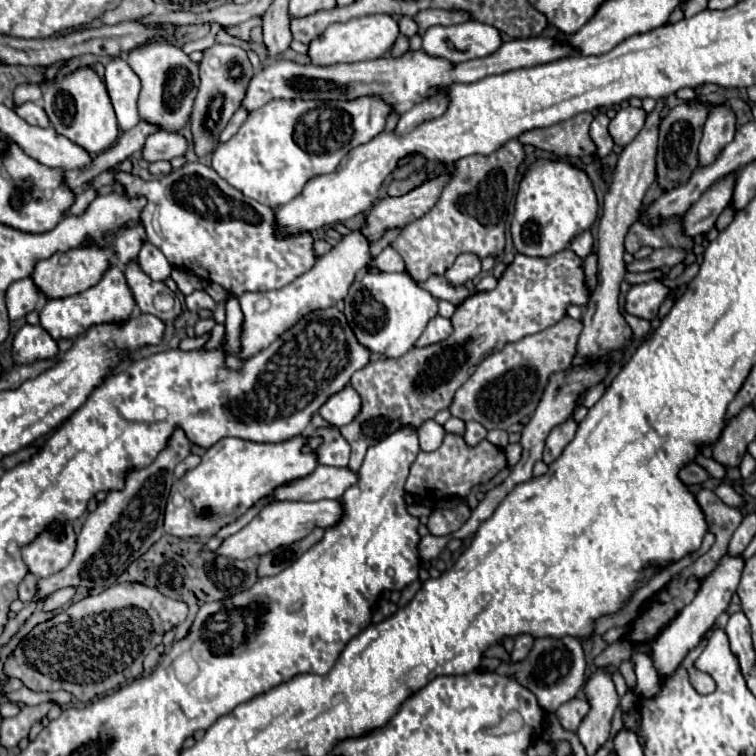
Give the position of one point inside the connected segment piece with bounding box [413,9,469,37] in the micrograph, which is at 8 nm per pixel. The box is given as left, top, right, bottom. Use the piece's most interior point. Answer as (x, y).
(425, 19)

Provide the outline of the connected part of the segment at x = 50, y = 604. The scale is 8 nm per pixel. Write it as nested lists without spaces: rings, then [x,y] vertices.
[[[59,589],[59,591],[51,593],[51,595],[45,599],[45,603],[43,603],[43,611],[47,611],[47,613],[57,611],[59,607],[67,605],[73,595],[75,595],[75,589]]]

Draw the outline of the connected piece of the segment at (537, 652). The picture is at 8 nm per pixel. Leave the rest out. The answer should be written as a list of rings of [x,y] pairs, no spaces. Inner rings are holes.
[[[563,637],[563,639],[535,639],[535,645],[531,649],[531,653],[527,655],[527,661],[519,663],[519,665],[509,665],[509,663],[501,663],[497,673],[499,675],[513,675],[523,687],[531,689],[531,693],[535,693],[535,697],[539,699],[539,705],[543,705],[543,709],[547,713],[555,713],[559,705],[571,701],[577,691],[583,687],[585,683],[585,657],[583,657],[583,649],[581,649],[581,641],[573,639],[573,637]]]

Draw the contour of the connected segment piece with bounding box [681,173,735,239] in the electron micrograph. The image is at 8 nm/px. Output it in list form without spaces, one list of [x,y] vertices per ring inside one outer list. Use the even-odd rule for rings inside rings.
[[[735,173],[727,175],[723,181],[713,185],[707,193],[703,193],[703,197],[695,205],[691,205],[691,209],[681,217],[681,227],[687,237],[695,239],[697,235],[707,233],[715,227],[717,217],[731,201],[731,193],[735,185],[733,181],[735,181]]]

